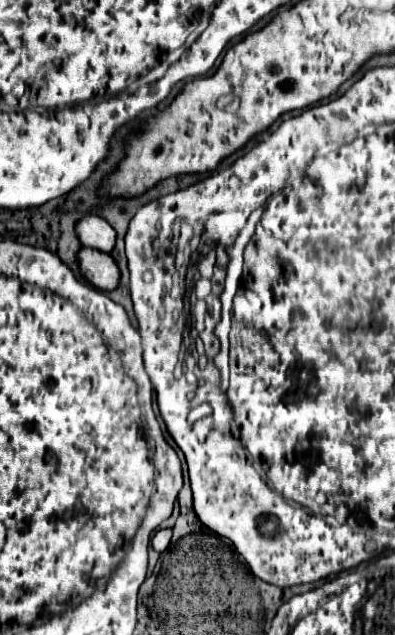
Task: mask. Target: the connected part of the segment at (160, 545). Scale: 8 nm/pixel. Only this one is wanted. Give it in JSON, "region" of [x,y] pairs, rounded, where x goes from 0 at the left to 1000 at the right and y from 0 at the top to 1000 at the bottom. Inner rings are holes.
{"region":[[[420,831],[408,833],[390,841],[390,847],[385,847],[385,863],[395,866],[395,869],[415,869],[420,868],[430,857],[435,847],[435,833]]]}

